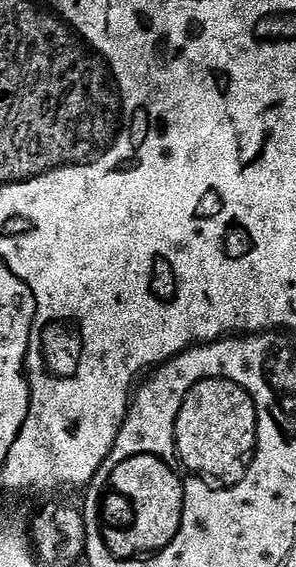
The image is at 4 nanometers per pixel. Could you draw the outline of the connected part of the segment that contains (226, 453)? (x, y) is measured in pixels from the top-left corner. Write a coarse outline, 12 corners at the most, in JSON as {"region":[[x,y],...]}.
{"region":[[204,383],[178,405],[172,475],[242,477],[250,399]]}

